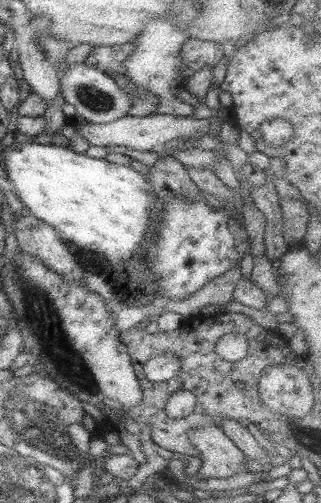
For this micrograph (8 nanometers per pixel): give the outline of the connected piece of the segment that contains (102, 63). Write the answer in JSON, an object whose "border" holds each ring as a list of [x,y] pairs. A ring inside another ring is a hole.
{"border":[[[132,44],[121,46],[96,46],[83,61],[90,67],[98,68],[102,73],[113,77],[114,73],[124,74],[124,62],[133,52]]]}

